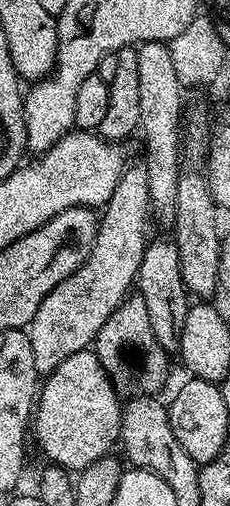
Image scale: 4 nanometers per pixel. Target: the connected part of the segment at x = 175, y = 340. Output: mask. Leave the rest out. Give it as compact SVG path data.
M165 237L158 243L150 242L146 246L143 261L137 270L135 287L147 304L147 314L151 317L151 333L155 333L155 341L167 353L176 352L181 338L181 324L185 322L191 306L191 296L185 289L177 245L172 238Z

